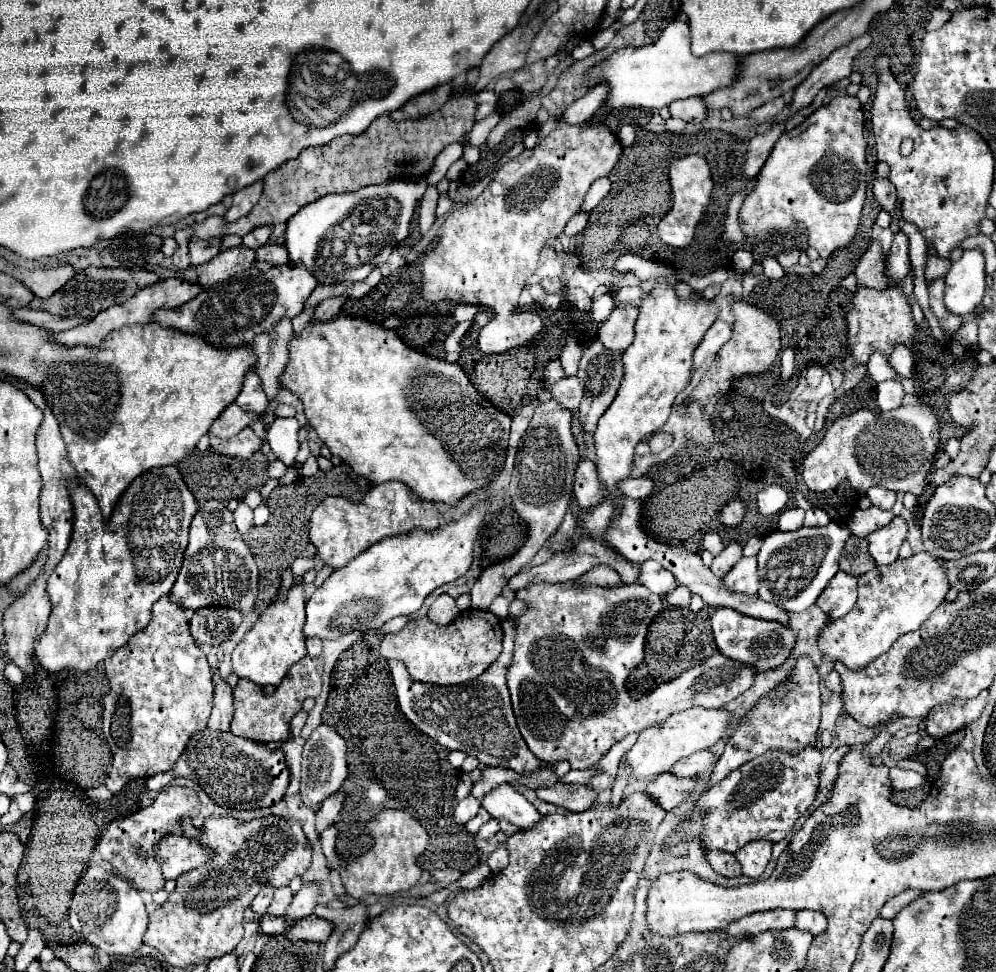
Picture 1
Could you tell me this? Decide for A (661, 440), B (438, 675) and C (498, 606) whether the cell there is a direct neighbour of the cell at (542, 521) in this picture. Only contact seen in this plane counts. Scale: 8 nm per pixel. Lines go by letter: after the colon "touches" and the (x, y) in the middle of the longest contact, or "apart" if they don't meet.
A: apart
B: touches (480, 608)
C: touches (492, 601)

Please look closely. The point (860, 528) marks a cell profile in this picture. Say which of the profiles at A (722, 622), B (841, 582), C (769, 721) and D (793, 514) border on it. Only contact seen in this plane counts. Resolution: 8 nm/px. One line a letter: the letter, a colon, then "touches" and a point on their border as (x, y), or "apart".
A: apart
B: apart
C: apart
D: apart

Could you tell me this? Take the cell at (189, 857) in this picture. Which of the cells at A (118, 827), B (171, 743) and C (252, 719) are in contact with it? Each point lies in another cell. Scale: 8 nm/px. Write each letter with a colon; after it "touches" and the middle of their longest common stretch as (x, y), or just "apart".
A: touches (157, 853)
B: apart
C: apart

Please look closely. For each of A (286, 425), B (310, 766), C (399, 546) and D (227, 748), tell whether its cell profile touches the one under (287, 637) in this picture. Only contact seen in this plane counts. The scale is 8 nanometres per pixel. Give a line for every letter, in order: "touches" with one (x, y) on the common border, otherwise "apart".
A: apart
B: apart
C: touches (305, 621)
D: apart

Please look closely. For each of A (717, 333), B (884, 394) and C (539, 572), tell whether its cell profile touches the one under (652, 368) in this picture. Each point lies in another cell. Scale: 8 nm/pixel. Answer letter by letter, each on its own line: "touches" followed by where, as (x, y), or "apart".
A: touches (698, 344)
B: apart
C: touches (592, 540)

